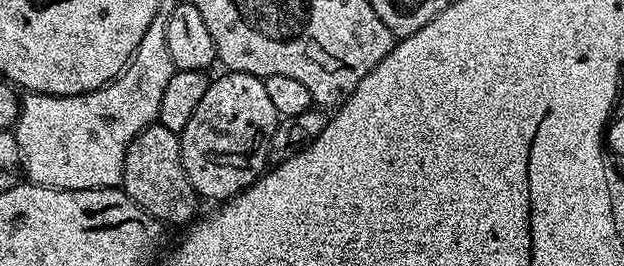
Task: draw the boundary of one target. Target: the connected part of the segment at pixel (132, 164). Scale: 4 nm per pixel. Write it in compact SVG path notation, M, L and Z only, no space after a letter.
M154 123L133 138L127 149L127 157L123 161L121 181L123 190L131 201L165 225L170 223L185 225L198 214L196 211L199 196L183 169L178 132L167 129L161 123Z

